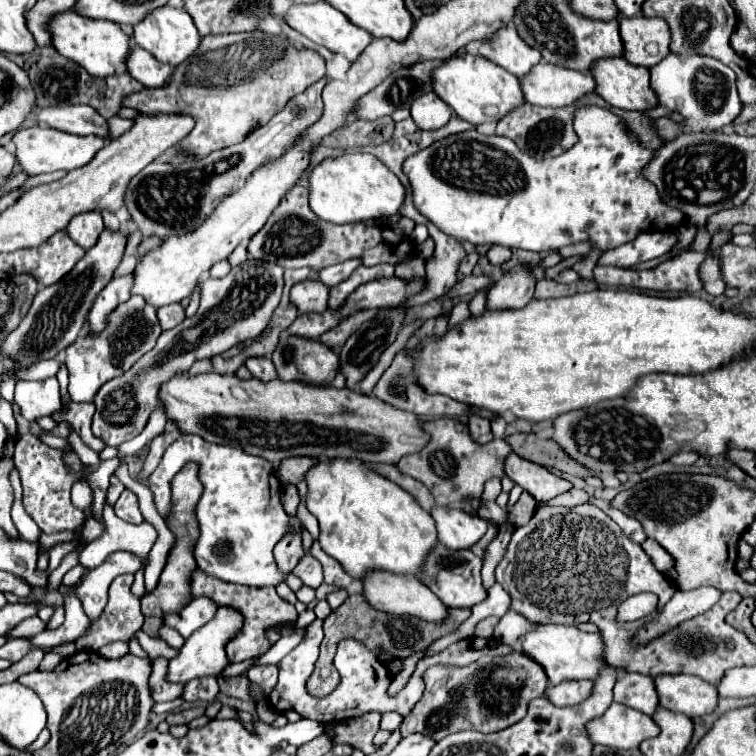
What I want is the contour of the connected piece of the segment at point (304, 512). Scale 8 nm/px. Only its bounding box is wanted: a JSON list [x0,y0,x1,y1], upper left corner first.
[297,502,320,540]

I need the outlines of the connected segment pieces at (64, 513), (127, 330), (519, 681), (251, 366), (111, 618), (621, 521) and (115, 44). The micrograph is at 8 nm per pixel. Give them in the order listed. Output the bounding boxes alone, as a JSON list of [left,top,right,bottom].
[[14,434,86,534],[66,296,162,402],[402,650,548,740],[246,356,278,382],[75,574,144,652],[590,498,646,544],[50,12,132,78]]

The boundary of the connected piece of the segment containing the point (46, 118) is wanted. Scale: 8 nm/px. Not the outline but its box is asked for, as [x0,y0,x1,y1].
[34,106,110,140]

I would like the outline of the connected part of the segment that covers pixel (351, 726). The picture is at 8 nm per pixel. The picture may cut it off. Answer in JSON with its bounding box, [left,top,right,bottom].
[324,712,382,755]

